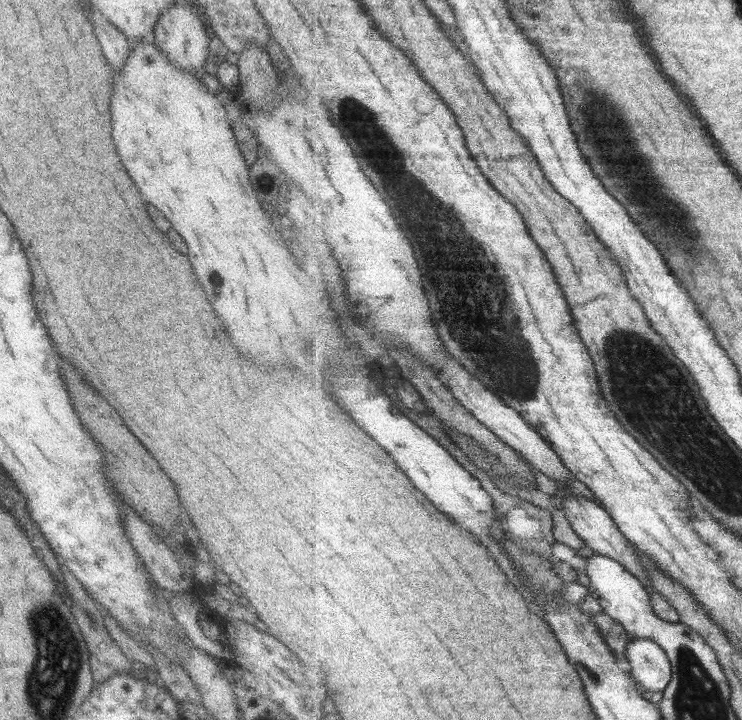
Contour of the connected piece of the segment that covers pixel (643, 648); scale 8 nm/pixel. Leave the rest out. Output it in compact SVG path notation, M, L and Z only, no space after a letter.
M631 637L626 652L631 665L630 674L643 691L663 692L669 686L674 675L672 662L657 642Z

